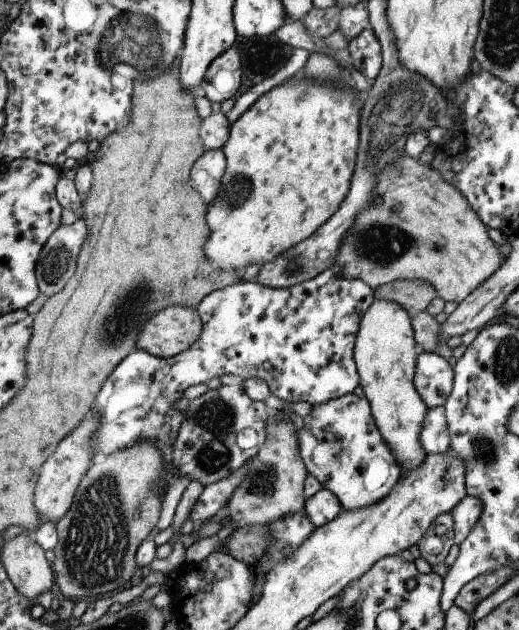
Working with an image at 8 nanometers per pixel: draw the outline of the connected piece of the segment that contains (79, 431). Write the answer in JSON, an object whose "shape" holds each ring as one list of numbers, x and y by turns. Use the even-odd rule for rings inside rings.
{"shape":[[90,410,76,425,76,428,58,442,52,456,41,464,32,500,36,514,38,514,38,522,55,522,56,524,66,514,80,480,94,459,92,450,90,450,90,438,96,432,96,428,98,428,98,414]]}

